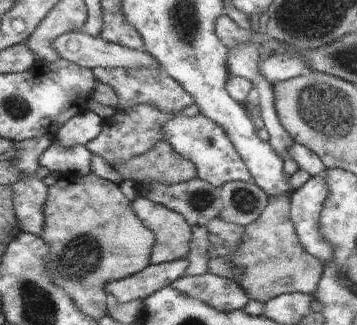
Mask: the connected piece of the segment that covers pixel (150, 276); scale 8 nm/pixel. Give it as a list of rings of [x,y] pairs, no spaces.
[[[186,259],[149,265],[140,273],[108,284],[105,292],[106,294],[111,293],[120,303],[135,299],[144,301],[152,294],[171,286],[177,279],[183,277],[186,268]]]

